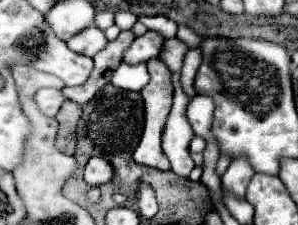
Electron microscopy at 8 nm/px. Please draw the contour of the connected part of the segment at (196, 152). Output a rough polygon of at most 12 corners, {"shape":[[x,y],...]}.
{"shape":[[201,137],[191,141],[191,157],[195,165],[203,163],[205,141]]}

